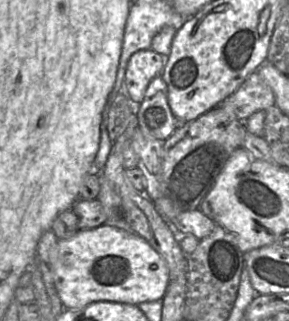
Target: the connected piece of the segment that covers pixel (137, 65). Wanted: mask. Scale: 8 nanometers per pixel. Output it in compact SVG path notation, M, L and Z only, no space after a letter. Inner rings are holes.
M152 49L138 50L128 61L124 84L133 102L142 102L149 82L161 74L165 58Z

